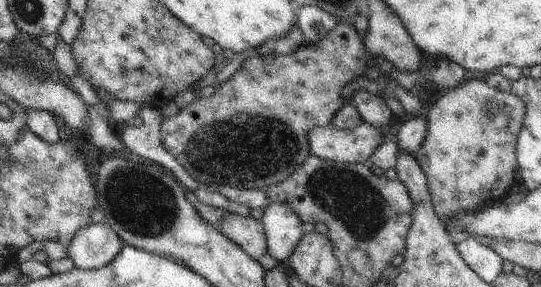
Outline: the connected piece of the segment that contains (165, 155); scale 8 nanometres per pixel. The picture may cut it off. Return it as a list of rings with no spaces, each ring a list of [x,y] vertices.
[[[141,106],[139,114],[143,122],[140,127],[124,126],[118,133],[119,147],[126,147],[134,155],[144,157],[149,163],[161,165],[184,187],[196,190],[202,187],[189,173],[164,149],[159,129],[163,120],[157,107]]]

